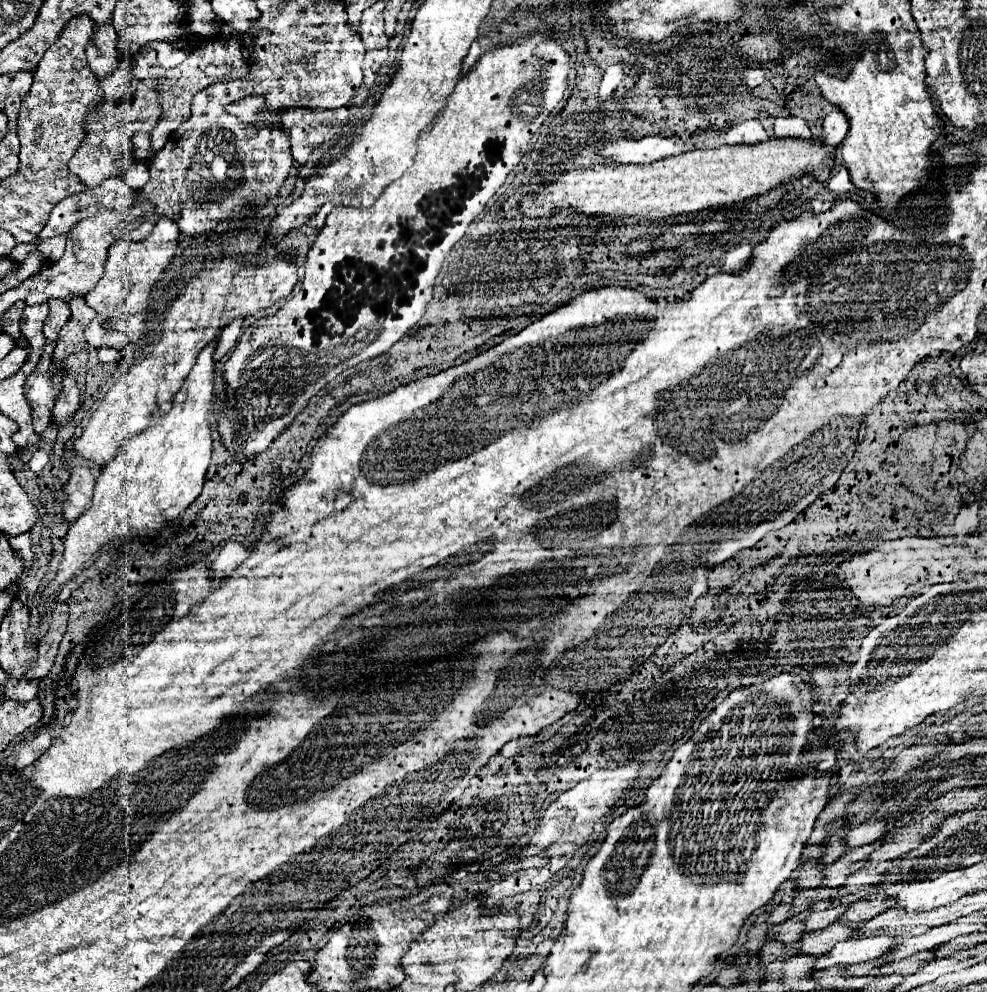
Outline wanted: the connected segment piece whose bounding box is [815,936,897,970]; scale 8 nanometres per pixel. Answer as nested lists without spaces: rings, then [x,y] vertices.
[[[875,936],[875,938],[861,938],[861,940],[845,940],[839,942],[831,952],[821,954],[815,958],[815,970],[831,968],[837,964],[859,964],[873,958],[879,958],[883,952],[891,950],[897,942],[889,936]]]

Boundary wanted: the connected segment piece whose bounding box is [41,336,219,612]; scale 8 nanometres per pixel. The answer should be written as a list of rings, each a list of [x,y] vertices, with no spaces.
[[[219,336],[215,338],[215,340],[211,340],[211,344],[207,344],[201,352],[199,352],[199,356],[197,356],[197,362],[195,362],[195,366],[191,368],[191,372],[189,372],[189,376],[185,378],[185,382],[183,382],[183,386],[181,386],[181,390],[173,396],[173,400],[171,400],[171,410],[169,412],[165,412],[163,416],[157,416],[151,424],[149,424],[149,428],[145,428],[143,432],[139,432],[139,436],[133,436],[133,438],[129,438],[121,448],[119,448],[119,452],[117,452],[117,456],[101,470],[101,474],[99,474],[99,478],[97,478],[97,484],[95,484],[95,492],[93,492],[93,504],[91,504],[91,508],[87,510],[87,512],[83,512],[73,524],[71,524],[71,528],[69,528],[69,532],[67,532],[67,536],[65,536],[65,552],[63,552],[63,562],[61,562],[61,566],[59,566],[59,570],[57,570],[57,576],[51,580],[51,584],[45,588],[45,592],[43,592],[43,600],[41,600],[41,612],[45,612],[45,600],[55,592],[55,590],[59,590],[59,586],[61,584],[65,584],[65,582],[69,582],[103,546],[107,546],[109,542],[115,542],[115,540],[119,540],[119,538],[131,538],[131,536],[143,536],[143,538],[151,538],[151,536],[155,536],[167,522],[171,522],[171,520],[175,520],[179,514],[183,514],[185,512],[185,508],[201,494],[201,488],[203,488],[203,482],[205,482],[205,472],[207,472],[207,468],[209,468],[209,462],[211,462],[211,450],[213,450],[213,438],[211,438],[211,430],[213,430],[213,418],[211,416],[215,416],[215,406],[217,406],[217,396],[215,396],[215,366],[217,366],[217,362],[215,362],[215,348],[217,348],[217,340],[219,340]]]

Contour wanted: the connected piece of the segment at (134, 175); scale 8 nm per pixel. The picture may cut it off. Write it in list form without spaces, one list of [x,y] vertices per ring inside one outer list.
[[[135,160],[129,170],[125,172],[125,182],[129,184],[129,188],[135,192],[139,188],[143,188],[143,184],[149,180],[149,168],[145,160]]]

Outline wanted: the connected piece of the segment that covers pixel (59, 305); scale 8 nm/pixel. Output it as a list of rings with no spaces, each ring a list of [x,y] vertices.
[[[49,300],[49,316],[47,316],[47,326],[43,328],[45,330],[45,336],[49,342],[53,342],[59,334],[59,330],[63,328],[63,324],[71,318],[71,310],[69,310],[69,304],[63,302],[63,300]]]

